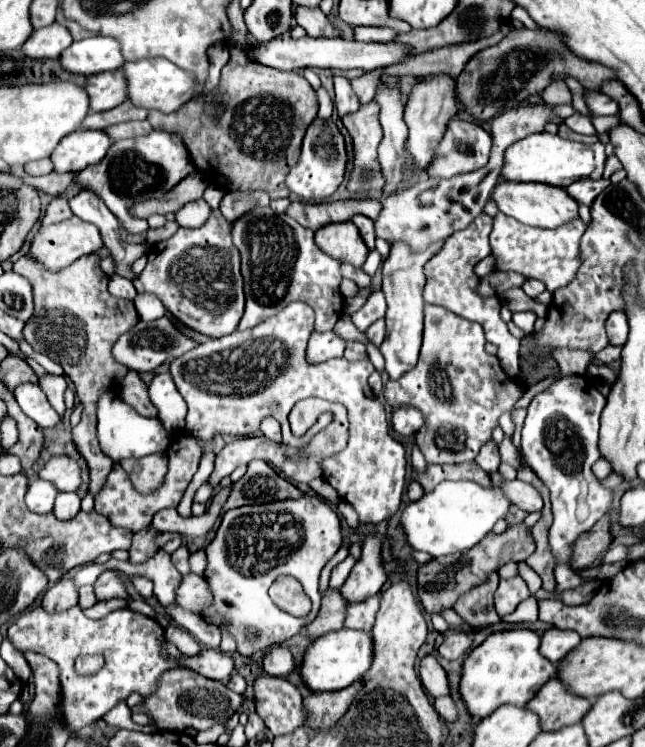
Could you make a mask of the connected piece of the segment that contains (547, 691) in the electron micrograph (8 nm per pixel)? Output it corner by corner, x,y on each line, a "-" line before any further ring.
552,677
532,701
526,703
526,709
538,715
542,731
558,731
562,727
580,723
592,701
584,697
570,695
562,683

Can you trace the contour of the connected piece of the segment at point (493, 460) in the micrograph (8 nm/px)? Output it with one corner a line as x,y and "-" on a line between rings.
494,439
486,441
486,443
480,447
480,453
478,453
478,457
476,457
476,463
478,463
484,471
488,471
488,473
498,471
498,467
500,467
502,461
500,461
498,445
496,445

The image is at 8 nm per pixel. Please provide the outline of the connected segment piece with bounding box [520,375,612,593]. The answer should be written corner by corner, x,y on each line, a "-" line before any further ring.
584,375
556,379
542,393
534,395
528,405
528,417
522,429
520,447
526,465
542,479
542,483
550,491
554,513
554,523
550,527
550,545
558,559
558,565
554,569
558,581
556,593
582,583
578,573
568,565
572,543
578,539
578,535
588,531
600,517
606,515
612,501
612,491
604,489
590,469
592,463
600,459
598,427
604,407
606,397

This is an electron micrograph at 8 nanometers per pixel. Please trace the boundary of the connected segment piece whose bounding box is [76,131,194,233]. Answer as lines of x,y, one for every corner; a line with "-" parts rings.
152,131
150,135
144,135
144,137
122,139
122,141
112,143
106,157
100,163
90,165
84,171
80,171
76,181
82,185
82,189
96,191
104,199
108,209
120,219
126,231
144,233
148,231
148,223
142,219
130,217
128,213
130,205
138,199
160,197
164,191
178,185
178,181
182,181
182,177
190,173
194,173
194,163
188,155
188,149
184,145
176,145
170,133

